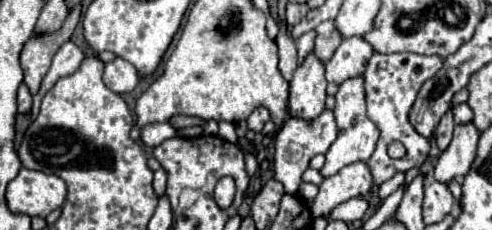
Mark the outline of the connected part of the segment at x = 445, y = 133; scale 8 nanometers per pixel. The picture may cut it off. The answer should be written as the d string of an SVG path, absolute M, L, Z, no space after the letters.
M449 109L449 111L441 117L441 121L439 121L437 129L435 129L437 147L439 147L441 151L445 151L447 145L449 145L449 141L453 139L453 127L455 127L455 123L453 123L453 111Z

